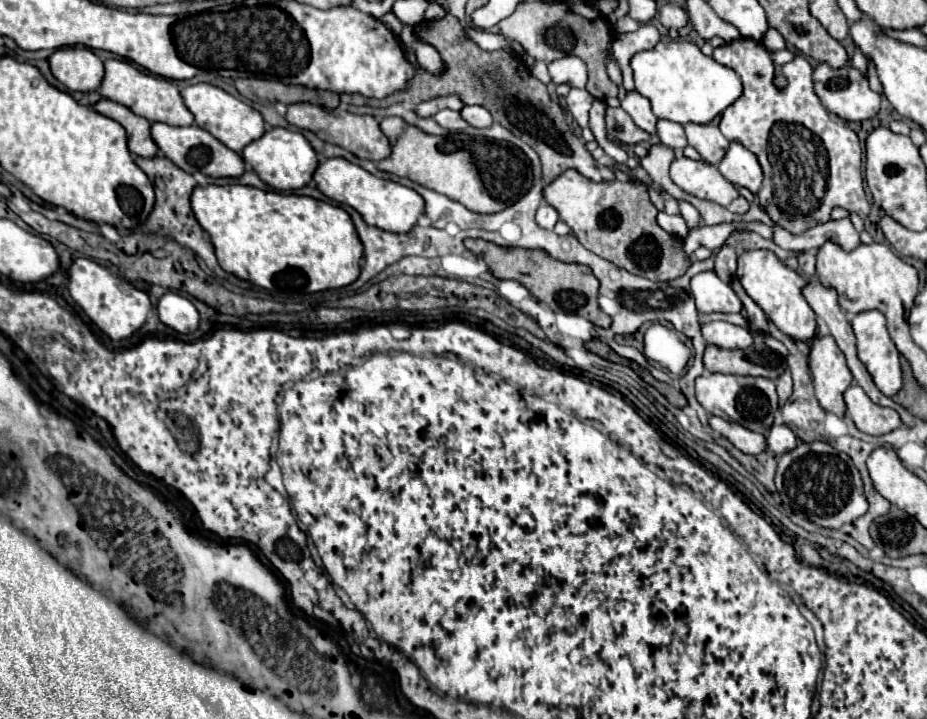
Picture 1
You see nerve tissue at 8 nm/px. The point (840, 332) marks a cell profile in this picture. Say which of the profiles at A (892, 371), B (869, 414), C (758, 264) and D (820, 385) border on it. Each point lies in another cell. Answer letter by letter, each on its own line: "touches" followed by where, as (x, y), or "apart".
A: touches (864, 364)
B: touches (877, 403)
C: touches (808, 302)
D: touches (843, 354)

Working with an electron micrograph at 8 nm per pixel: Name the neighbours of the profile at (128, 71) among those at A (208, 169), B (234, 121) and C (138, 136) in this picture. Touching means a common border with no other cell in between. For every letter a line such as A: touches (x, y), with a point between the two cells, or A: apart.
A: touches (171, 125)
B: touches (186, 106)
C: touches (127, 107)

